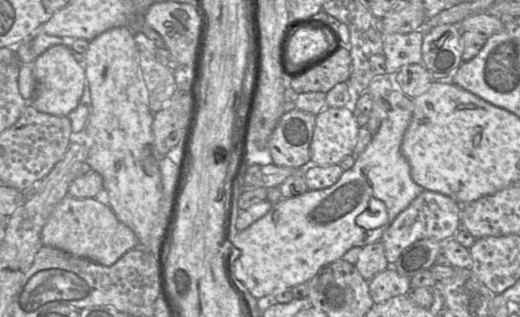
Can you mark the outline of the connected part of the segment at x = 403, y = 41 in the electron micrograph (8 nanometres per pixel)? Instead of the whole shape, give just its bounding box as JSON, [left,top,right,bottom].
[383,30,424,72]

